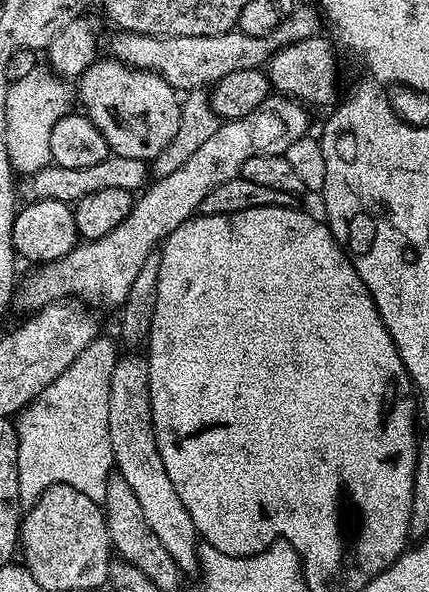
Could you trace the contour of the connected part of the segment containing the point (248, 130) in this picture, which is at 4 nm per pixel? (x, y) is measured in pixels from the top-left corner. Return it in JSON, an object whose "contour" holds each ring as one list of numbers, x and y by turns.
{"contour":[[270,98,243,118,224,121,215,134,203,142,203,147,179,166,179,170,156,177,147,190,134,199,131,214,114,232,98,240,78,243,72,252,52,264,34,267,34,272,19,284,22,306,40,310,69,297,85,298,81,296,98,296,103,303,114,306,124,304,131,282,135,282,135,274,143,270,145,259,169,233,198,215,204,196,215,190,215,186,239,176,247,158,260,152,276,156,284,154,291,142,310,131,309,112,310,109,299,100]]}

